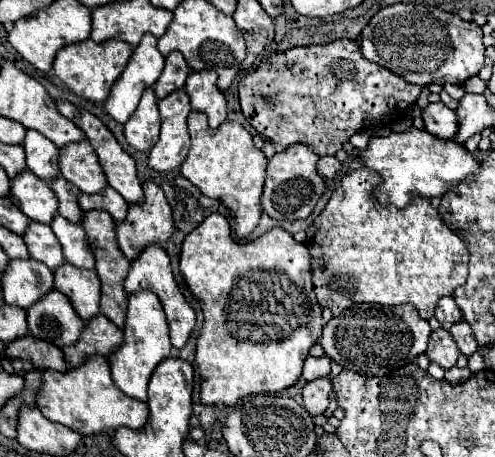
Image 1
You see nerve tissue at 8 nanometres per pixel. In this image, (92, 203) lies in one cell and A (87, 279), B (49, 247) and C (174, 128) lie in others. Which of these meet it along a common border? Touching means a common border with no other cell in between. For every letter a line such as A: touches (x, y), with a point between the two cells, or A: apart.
A: apart
B: apart
C: apart

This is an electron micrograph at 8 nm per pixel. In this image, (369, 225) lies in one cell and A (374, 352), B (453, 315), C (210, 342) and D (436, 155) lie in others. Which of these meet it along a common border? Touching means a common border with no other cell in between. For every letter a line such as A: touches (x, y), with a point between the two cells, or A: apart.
A: touches (385, 305)
B: touches (437, 301)
C: touches (311, 277)
D: touches (389, 203)

